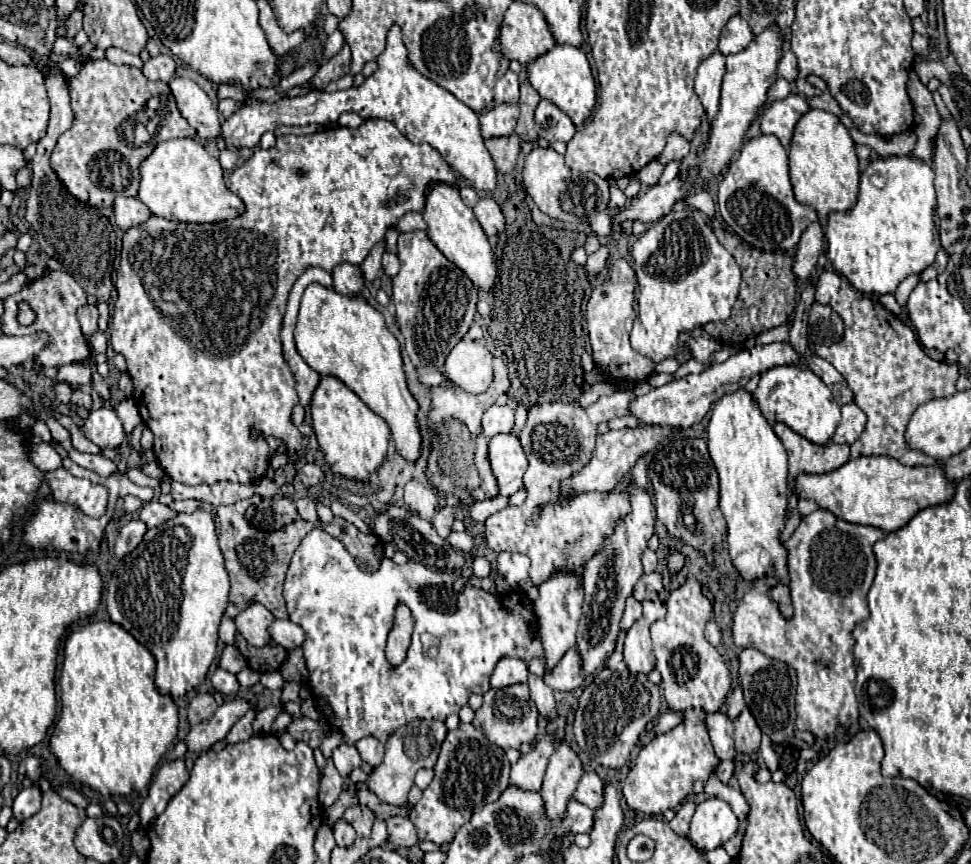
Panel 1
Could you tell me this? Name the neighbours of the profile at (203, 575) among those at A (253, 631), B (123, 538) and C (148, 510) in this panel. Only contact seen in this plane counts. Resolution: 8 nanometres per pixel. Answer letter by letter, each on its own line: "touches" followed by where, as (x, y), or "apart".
A: touches (235, 626)
B: touches (135, 546)
C: touches (162, 523)

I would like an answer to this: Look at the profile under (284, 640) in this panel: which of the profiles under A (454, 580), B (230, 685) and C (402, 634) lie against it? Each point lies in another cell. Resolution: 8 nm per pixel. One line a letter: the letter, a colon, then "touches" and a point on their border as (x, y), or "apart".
A: touches (299, 626)
B: apart
C: apart

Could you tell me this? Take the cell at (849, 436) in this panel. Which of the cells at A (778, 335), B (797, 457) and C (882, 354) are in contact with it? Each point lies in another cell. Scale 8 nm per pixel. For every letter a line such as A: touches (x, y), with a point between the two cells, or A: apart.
A: apart
B: touches (840, 443)
C: touches (865, 422)

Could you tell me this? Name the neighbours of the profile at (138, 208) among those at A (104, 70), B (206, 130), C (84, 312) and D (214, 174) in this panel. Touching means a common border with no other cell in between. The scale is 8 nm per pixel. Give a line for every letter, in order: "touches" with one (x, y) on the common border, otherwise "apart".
A: touches (122, 195)
B: apart
C: apart
D: touches (144, 204)

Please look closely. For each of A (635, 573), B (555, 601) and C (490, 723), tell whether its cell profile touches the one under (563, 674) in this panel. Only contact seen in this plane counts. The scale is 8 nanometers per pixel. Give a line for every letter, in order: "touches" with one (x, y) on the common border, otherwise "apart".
A: touches (581, 663)
B: touches (560, 658)
C: apart

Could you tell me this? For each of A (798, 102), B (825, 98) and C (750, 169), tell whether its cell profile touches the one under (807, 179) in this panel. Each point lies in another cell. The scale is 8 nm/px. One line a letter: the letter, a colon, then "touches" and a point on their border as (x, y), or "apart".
A: touches (793, 129)
B: touches (825, 110)
C: touches (793, 190)

